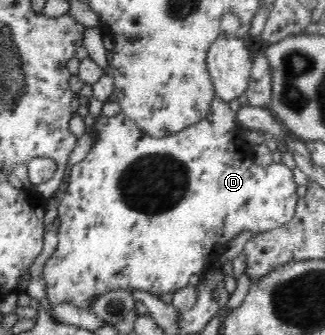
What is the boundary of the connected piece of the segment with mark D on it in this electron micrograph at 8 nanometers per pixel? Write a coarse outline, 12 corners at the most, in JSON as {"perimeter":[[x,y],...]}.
{"perimeter":[[228,103],[120,113],[69,171],[50,304],[195,287],[294,217]]}

